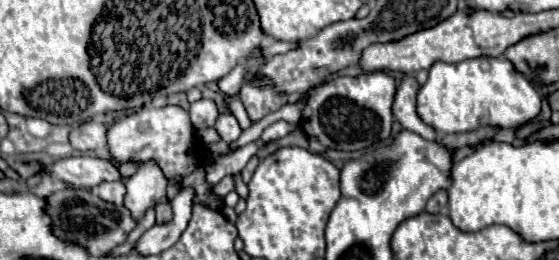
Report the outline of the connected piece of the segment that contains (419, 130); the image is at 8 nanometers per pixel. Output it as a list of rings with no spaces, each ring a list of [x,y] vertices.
[[[404,78],[396,90],[394,98],[394,118],[410,132],[422,136],[424,140],[436,140],[436,130],[422,122],[422,118],[416,114],[416,94],[420,90],[420,84],[414,78]]]

